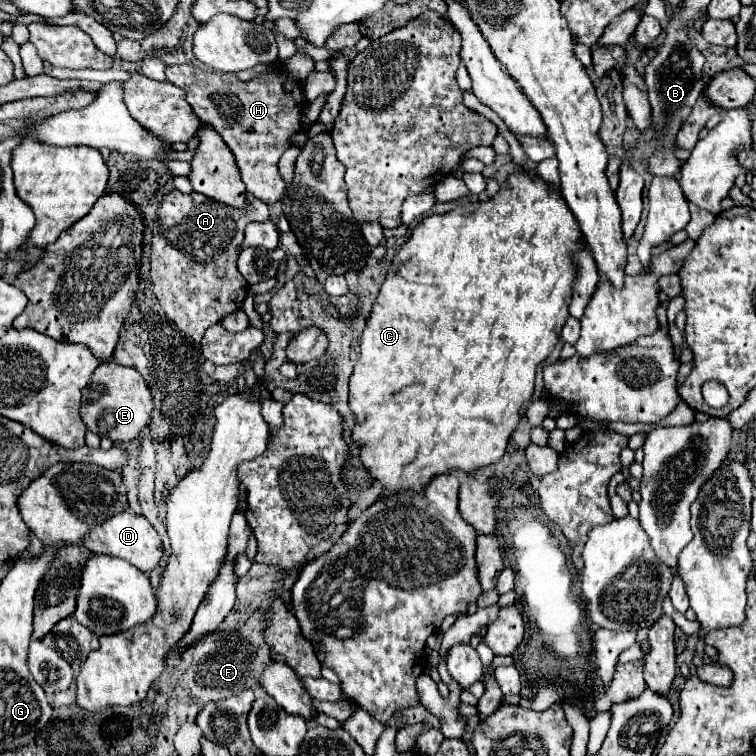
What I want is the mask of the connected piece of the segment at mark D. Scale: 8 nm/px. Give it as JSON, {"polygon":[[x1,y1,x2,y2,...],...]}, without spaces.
{"polygon":[[132,511,118,513,116,517,110,517,108,521,100,523,100,525,94,525,88,531,88,537,84,537,82,543,92,553,104,553,104,555,110,555,110,557,120,557,120,559,132,563,134,567,138,567,144,573,150,573,158,565,158,561,164,553,162,541,158,537,156,529,150,525,150,521,142,515,132,513]]}

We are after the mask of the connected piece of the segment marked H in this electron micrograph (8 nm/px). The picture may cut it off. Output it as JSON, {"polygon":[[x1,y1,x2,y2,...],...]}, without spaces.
{"polygon":[[194,65,166,67,166,79,186,91,186,101,200,121,212,125,230,147,246,193,266,205,274,205,286,187,276,165,284,149,290,147,290,137,298,131,306,105,302,85,290,75,276,71,260,75,254,81,238,81,234,73,208,73]]}

